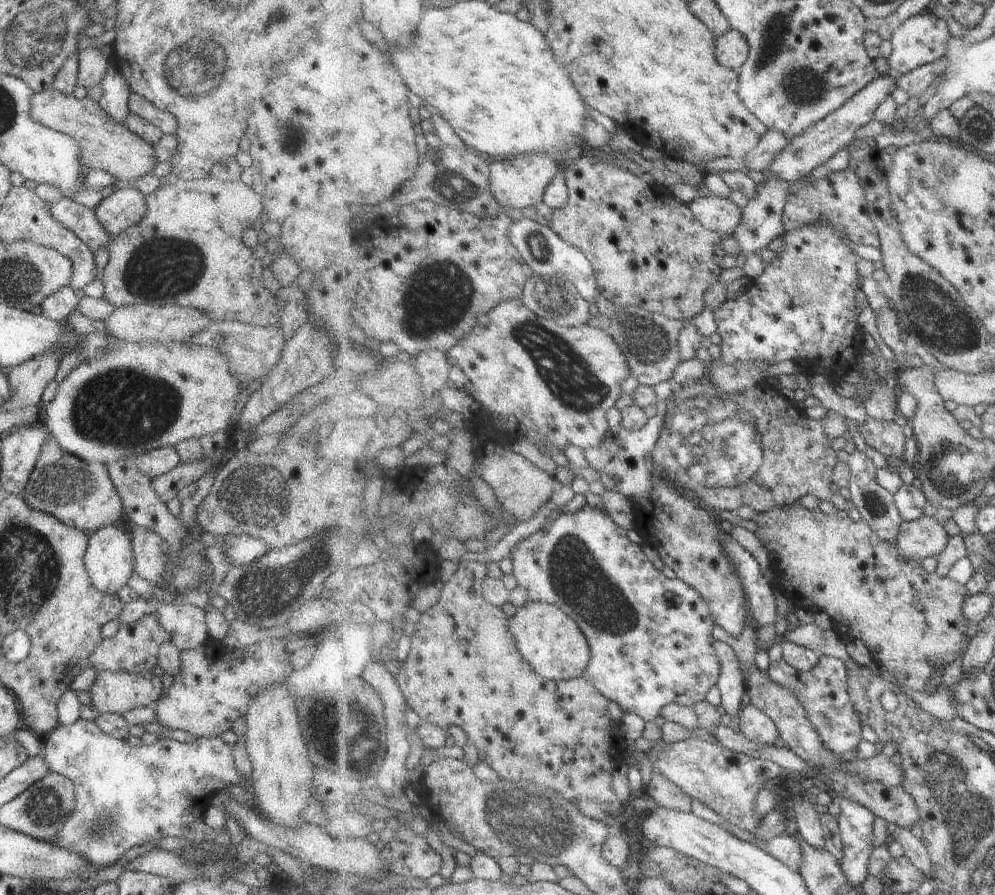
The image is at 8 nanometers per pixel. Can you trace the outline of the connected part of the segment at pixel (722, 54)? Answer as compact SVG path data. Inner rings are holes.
M736 29L730 30L724 36L717 37L716 57L726 67L738 72L749 62L751 54L749 39Z

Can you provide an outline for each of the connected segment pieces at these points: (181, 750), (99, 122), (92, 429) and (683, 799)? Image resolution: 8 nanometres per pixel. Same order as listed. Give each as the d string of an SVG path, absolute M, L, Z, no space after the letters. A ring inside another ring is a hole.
M80 718L76 720L74 724L60 724L43 739L42 755L44 757L44 762L48 764L48 770L50 773L61 774L72 781L72 784L74 785L74 812L68 814L68 818L66 818L66 822L62 824L62 828L58 830L56 838L46 840L46 842L48 842L48 844L54 844L54 846L58 846L58 848L64 848L64 850L76 852L76 854L80 854L80 856L84 856L84 858L88 858L88 862L94 864L94 866L99 869L103 869L116 863L126 850L129 850L134 846L140 846L153 840L156 842L156 840L162 840L162 838L166 837L176 836L189 841L192 840L195 844L211 842L215 845L225 846L230 851L233 844L226 825L214 830L205 824L203 816L212 803L216 802L219 789L222 789L228 784L231 784L232 786L247 786L247 779L240 776L240 772L236 769L236 764L231 751L232 748L228 746L220 736L211 738L198 737L193 742L188 740L185 742L178 742L178 740L160 739L151 746L144 744L141 746L129 746L125 741L112 738L112 736L102 733L102 730L100 730L93 721Z
M51 88L35 93L30 100L30 105L30 116L34 118L34 122L38 120L40 124L44 124L54 131L65 133L76 140L82 150L80 162L88 170L102 171L108 174L112 180L118 180L118 185L140 180L142 176L154 172L158 163L154 155L156 146L128 130L123 123L110 118L102 110L99 102L88 100L86 97L78 100L74 95L64 96Z
M117 340L117 344L111 348L110 352L106 352L106 354L98 356L98 358L92 358L92 360L85 360L84 364L80 364L76 370L72 370L72 372L66 376L63 382L60 382L52 395L53 400L43 406L42 423L49 431L50 436L58 442L58 446L60 446L64 452L74 454L74 456L78 456L78 458L82 458L82 460L90 464L98 462L98 464L108 466L112 464L112 462L120 460L120 458L134 459L156 448L164 446L175 447L180 442L187 439L210 435L220 430L232 430L234 427L232 414L234 410L236 410L236 403L239 402L238 394L241 392L240 385L238 378L232 376L230 370L228 370L228 358L212 348L206 348L206 346L190 346L188 342L128 343L124 340Z
M655 772L646 793L659 807L668 808L674 812L692 813L693 798L690 794L686 794L676 782L666 778L662 772Z

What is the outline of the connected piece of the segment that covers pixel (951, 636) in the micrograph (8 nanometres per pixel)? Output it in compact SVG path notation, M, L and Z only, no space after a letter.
M800 502L789 507L774 508L774 510L758 513L753 518L753 521L756 522L758 526L755 535L764 544L764 548L766 548L767 552L777 554L779 558L779 568L786 573L786 576L790 577L788 579L791 581L791 585L796 594L800 594L802 598L806 598L810 605L816 602L816 606L818 606L820 611L828 612L838 624L851 628L850 634L852 634L856 640L860 639L868 646L877 664L888 670L901 684L904 684L904 686L908 686L908 688L912 688L912 690L925 692L930 688L930 680L934 678L938 666L940 666L940 668L946 668L946 666L952 665L952 662L956 662L962 652L969 651L971 642L970 638L968 638L968 626L970 626L971 622L966 618L966 614L964 614L964 604L966 598L970 597L970 594L968 594L968 590L965 590L965 586L960 584L960 582L956 582L956 580L953 580L950 576L942 578L940 574L928 572L919 562L906 560L906 558L902 556L900 548L898 548L898 543L882 540L882 538L878 536L878 532L876 532L868 522L864 520L854 522L854 520L849 517L830 516L818 508L809 510L803 507Z

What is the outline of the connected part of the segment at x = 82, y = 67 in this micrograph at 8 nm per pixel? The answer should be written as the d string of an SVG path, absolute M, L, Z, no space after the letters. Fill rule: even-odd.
M94 47L86 48L79 52L78 78L76 84L84 90L89 90L101 84L106 75L108 66L113 62L111 58L106 58L100 50Z

